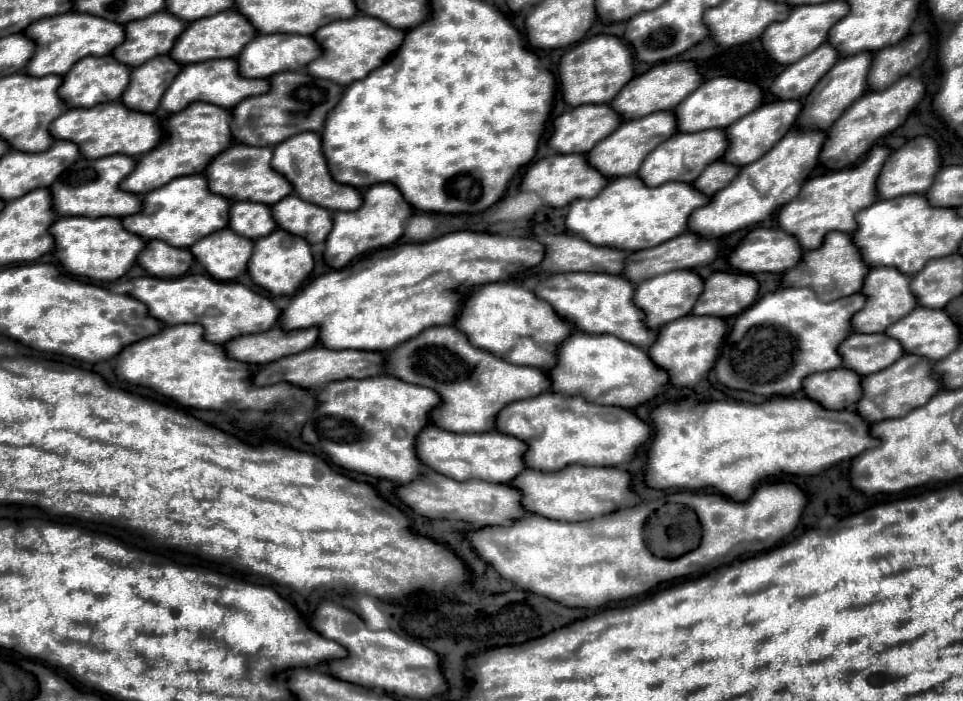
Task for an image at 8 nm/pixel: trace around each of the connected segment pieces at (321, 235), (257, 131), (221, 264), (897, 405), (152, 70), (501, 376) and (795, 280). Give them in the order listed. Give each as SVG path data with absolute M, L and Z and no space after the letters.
M289 194L271 206L271 214L281 230L303 236L309 244L323 242L331 232L331 212Z
M305 72L273 74L269 80L269 90L259 96L241 100L231 108L231 138L235 142L247 142L251 146L277 146L279 142L299 134L299 132L319 132L323 128L325 116L337 106L343 86L319 78L311 78Z
M223 228L207 238L201 238L189 250L193 258L203 264L211 278L227 282L235 280L247 270L247 258L251 258L253 242L249 238L237 236L229 228Z
M901 356L891 366L863 376L861 378L861 398L855 402L853 410L855 414L863 414L867 422L875 424L887 418L899 418L913 408L919 408L929 402L931 396L935 396L941 390L941 378L931 372L931 362L919 356Z
M167 54L159 58L151 58L143 66L137 66L135 70L131 70L129 84L119 100L129 110L153 114L159 108L163 92L175 80L179 70L181 70L181 64L171 60Z
M453 326L427 328L427 330L423 330L423 334L417 334L415 338L409 338L407 342L401 342L399 346L395 346L383 354L391 354L391 374L387 374L387 376L399 378L399 380L409 382L409 384L431 388L439 394L441 404L431 410L429 422L443 428L443 430L451 430L451 432L487 432L487 430L493 430L495 428L495 416L503 406L517 402L517 400L533 398L541 392L547 392L551 386L551 382L543 370L531 368L531 366L517 366L517 364L505 362L503 358L497 358L489 352L483 352L483 350L475 348L473 344L469 344L467 336L461 334L459 330L455 330Z
M831 232L827 234L819 250L807 250L795 268L783 272L781 286L811 286L811 290L819 294L819 300L831 302L859 292L867 270L869 266L861 260L859 252L851 244L851 236L843 232Z

